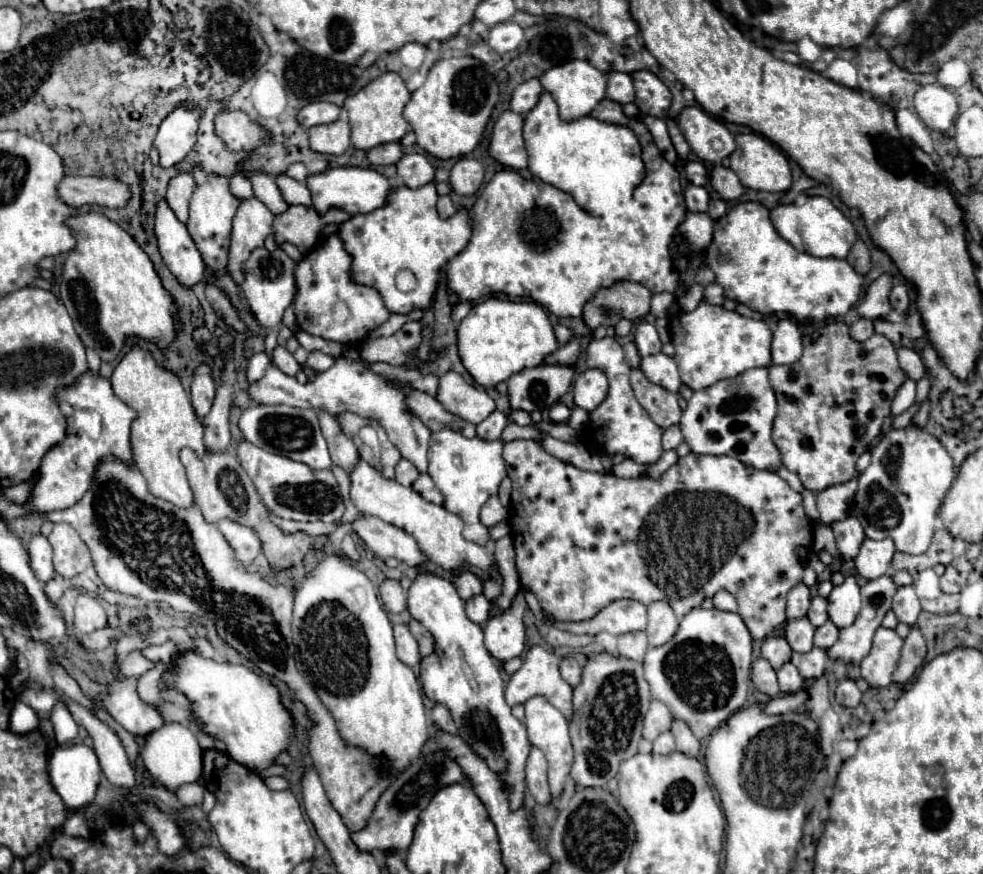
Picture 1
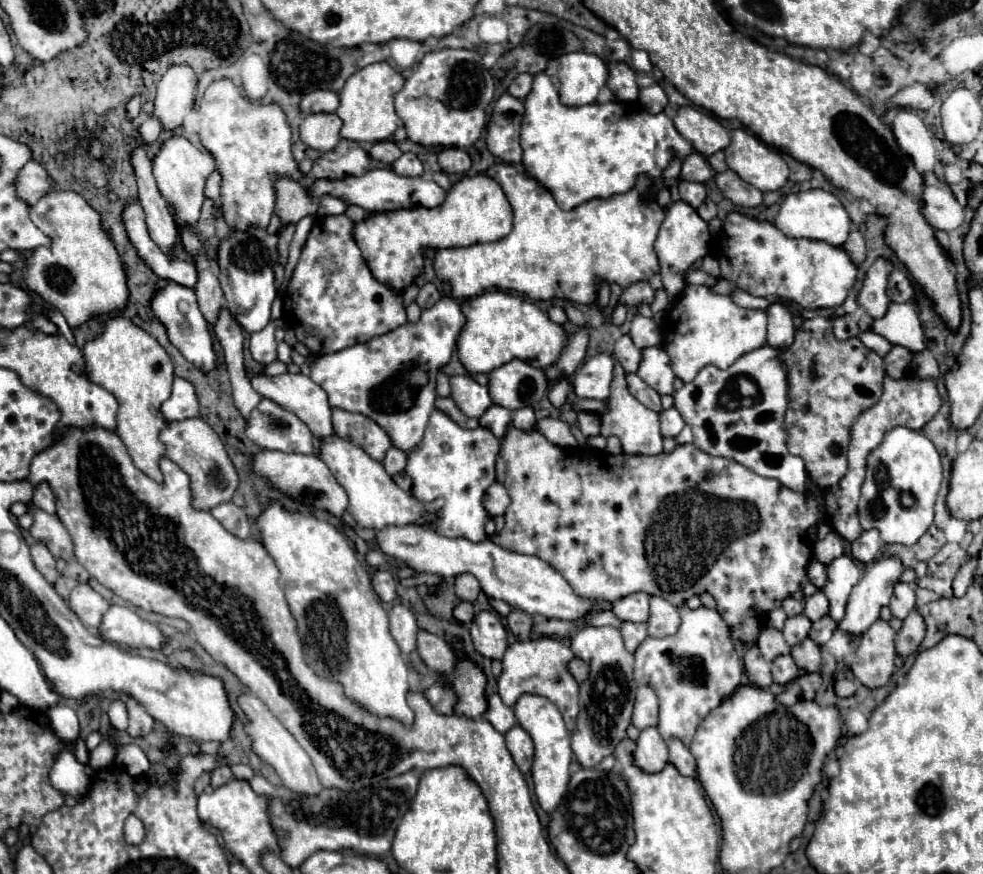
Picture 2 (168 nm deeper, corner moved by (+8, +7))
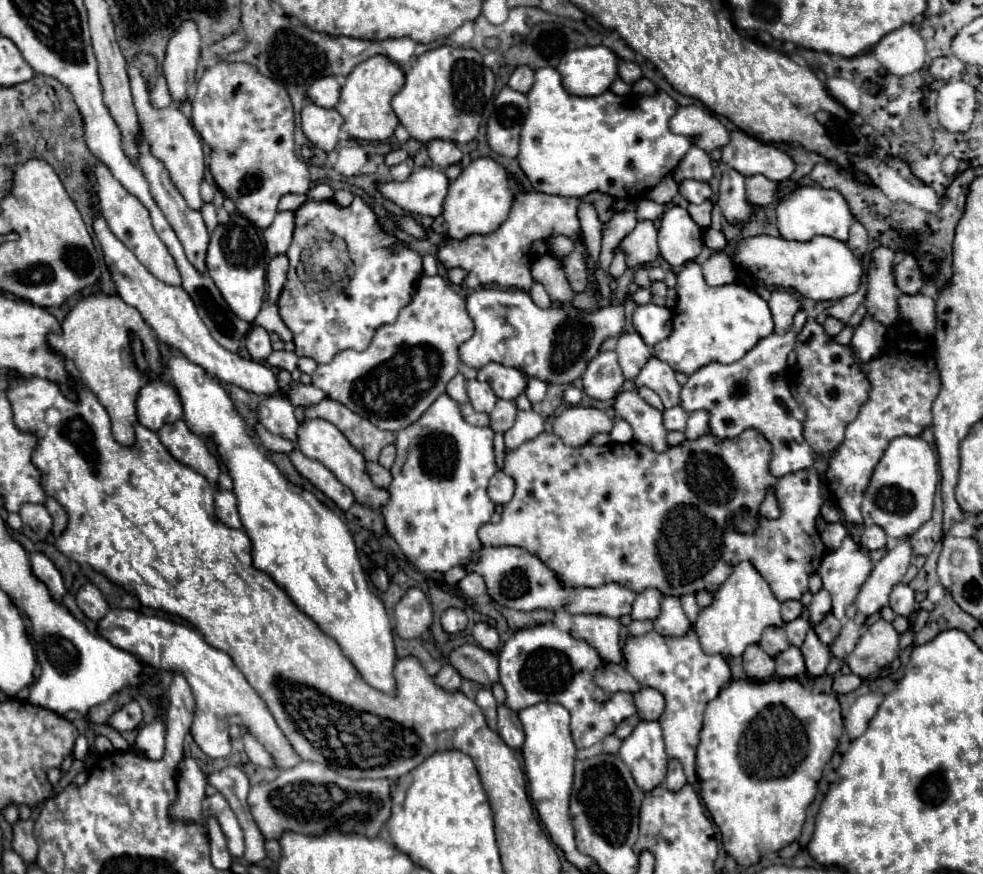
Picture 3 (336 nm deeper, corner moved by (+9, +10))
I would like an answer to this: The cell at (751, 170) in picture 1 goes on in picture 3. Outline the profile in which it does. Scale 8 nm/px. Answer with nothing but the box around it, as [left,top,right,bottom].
[722,130,796,182]

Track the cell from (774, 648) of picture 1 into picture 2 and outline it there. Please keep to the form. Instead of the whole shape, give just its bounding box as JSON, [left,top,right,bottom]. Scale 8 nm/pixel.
[757,627,789,661]

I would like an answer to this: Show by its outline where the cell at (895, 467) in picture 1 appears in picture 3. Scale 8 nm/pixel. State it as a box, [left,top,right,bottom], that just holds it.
[862,436,940,538]

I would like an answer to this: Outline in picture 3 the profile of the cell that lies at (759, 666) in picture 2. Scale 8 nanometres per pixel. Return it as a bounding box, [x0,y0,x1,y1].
[744,644,774,682]

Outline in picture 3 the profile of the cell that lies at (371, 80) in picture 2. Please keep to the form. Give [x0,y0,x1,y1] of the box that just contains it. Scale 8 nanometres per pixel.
[336,56,404,142]

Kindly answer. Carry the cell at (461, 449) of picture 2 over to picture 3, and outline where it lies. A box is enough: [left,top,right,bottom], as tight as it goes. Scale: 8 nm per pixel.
[382,394,498,572]

